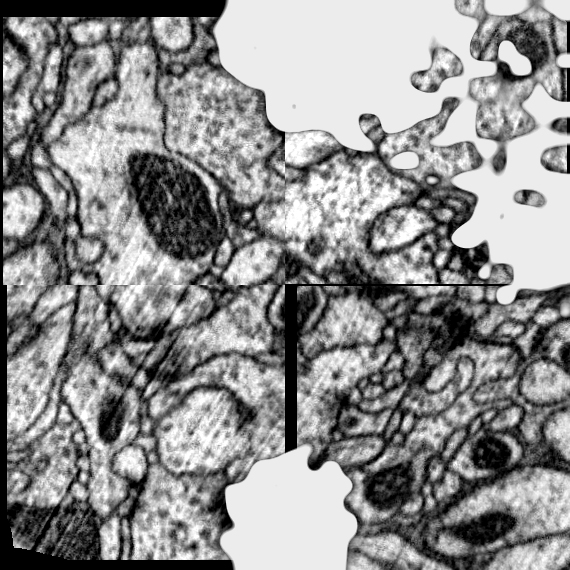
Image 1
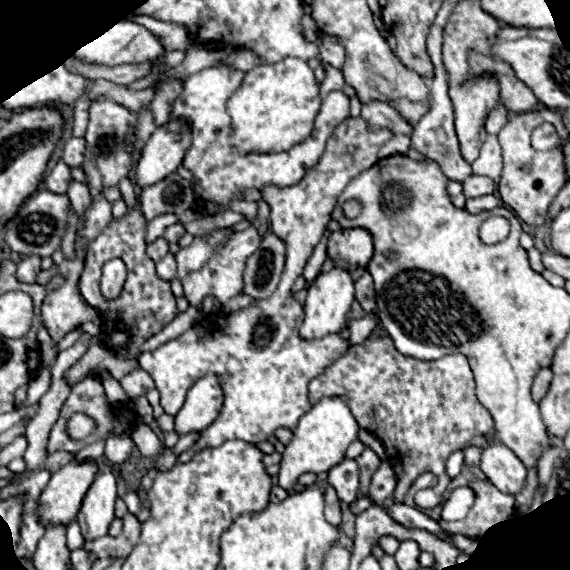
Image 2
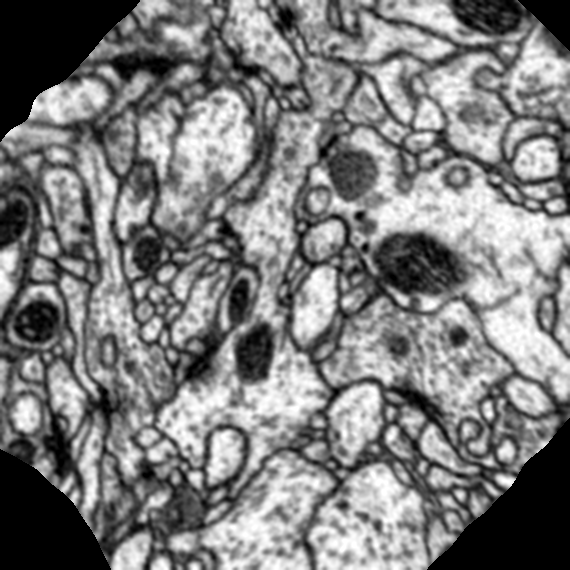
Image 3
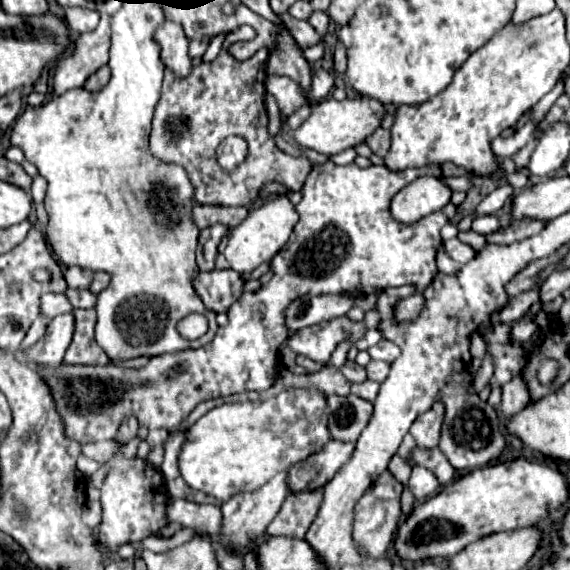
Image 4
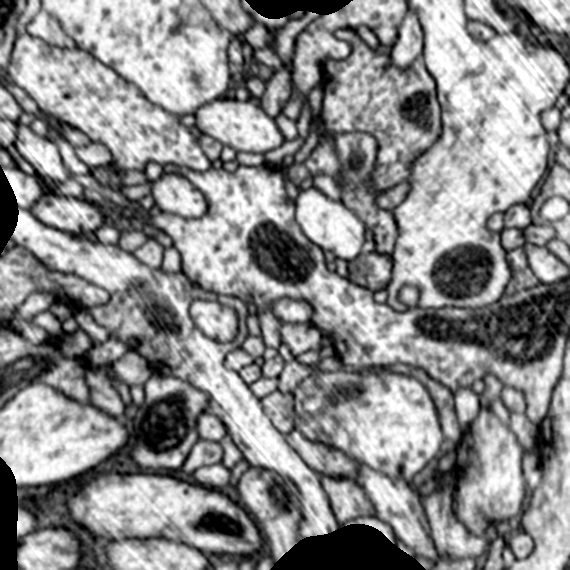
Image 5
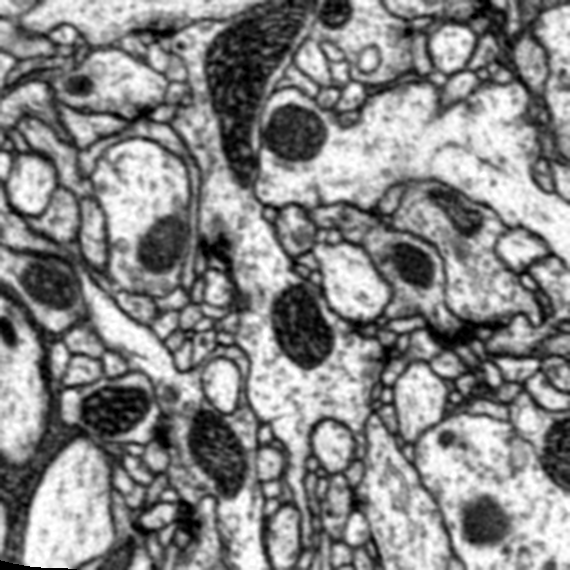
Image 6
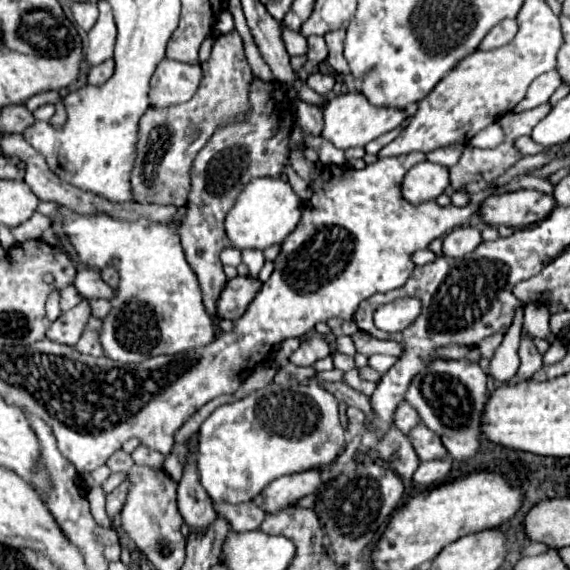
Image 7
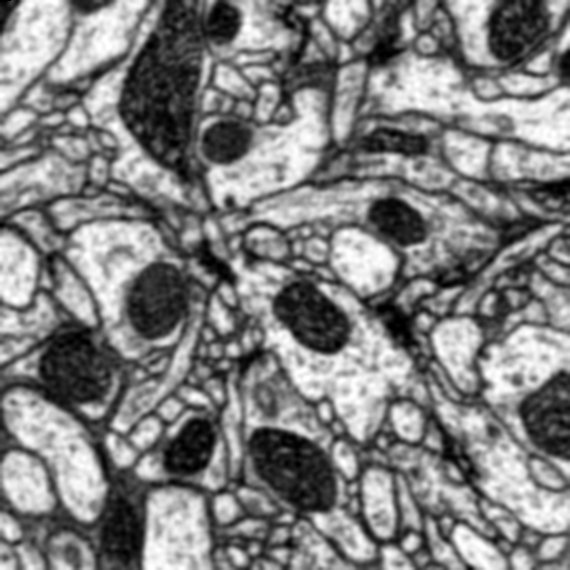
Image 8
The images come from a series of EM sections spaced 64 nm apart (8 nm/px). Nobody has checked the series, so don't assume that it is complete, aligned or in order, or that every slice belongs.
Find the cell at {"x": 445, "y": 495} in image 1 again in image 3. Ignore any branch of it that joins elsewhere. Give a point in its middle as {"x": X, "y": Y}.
{"x": 39, "y": 269}

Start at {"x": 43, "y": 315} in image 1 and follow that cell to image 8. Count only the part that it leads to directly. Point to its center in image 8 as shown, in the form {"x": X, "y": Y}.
{"x": 257, "y": 74}

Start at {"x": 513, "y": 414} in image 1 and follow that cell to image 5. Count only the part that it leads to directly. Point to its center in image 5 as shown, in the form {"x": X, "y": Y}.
{"x": 105, "y": 398}

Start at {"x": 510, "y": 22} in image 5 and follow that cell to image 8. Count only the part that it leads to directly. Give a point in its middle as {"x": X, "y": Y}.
{"x": 517, "y": 84}

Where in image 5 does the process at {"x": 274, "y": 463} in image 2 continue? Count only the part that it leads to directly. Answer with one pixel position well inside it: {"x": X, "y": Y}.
{"x": 211, "y": 147}

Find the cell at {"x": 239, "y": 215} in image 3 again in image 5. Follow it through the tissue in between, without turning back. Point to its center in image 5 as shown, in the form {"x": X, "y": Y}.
{"x": 252, "y": 243}

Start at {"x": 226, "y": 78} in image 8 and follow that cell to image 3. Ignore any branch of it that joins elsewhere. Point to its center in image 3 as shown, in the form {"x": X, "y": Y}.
{"x": 390, "y": 74}

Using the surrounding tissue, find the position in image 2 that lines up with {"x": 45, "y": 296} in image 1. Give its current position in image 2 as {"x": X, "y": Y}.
{"x": 500, "y": 152}

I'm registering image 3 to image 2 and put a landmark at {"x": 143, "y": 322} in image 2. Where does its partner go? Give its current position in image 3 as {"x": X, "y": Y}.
{"x": 143, "y": 389}

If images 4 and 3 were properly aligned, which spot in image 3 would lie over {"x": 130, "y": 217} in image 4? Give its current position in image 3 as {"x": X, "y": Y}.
{"x": 431, "y": 232}

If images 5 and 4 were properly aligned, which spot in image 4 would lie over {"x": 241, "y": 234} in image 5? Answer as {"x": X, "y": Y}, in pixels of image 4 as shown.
{"x": 361, "y": 233}

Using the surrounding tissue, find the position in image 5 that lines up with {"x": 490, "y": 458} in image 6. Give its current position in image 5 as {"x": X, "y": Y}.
{"x": 186, "y": 42}

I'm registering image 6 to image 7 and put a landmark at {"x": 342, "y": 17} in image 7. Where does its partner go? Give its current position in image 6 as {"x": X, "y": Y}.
{"x": 520, "y": 425}

